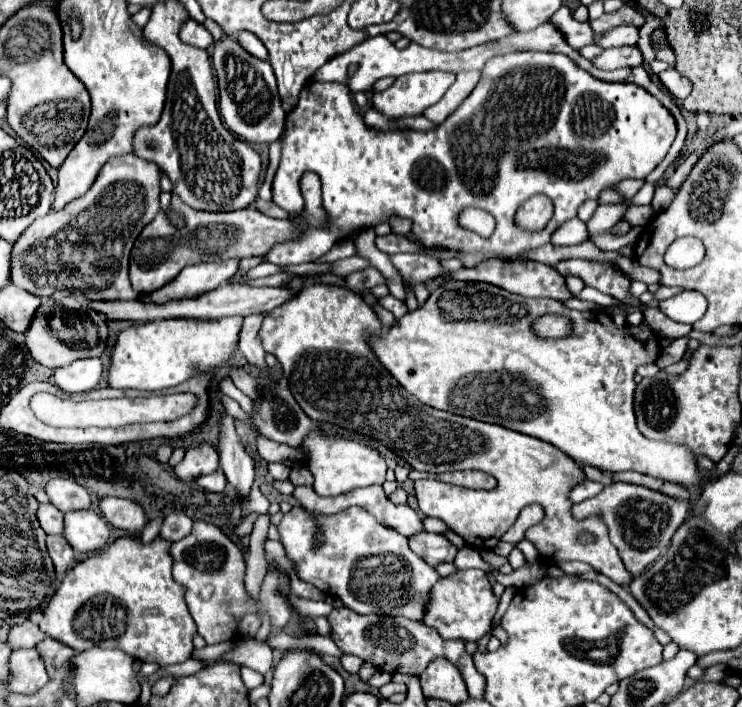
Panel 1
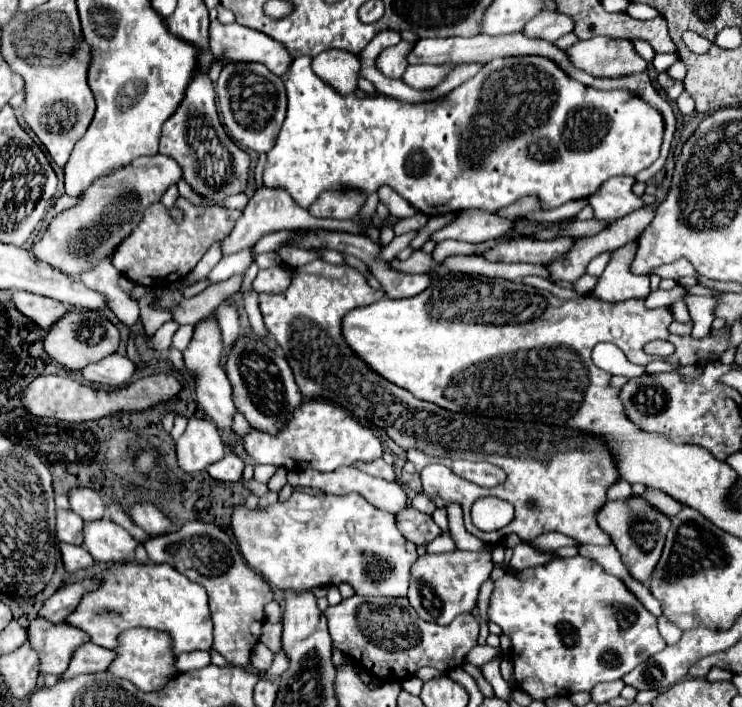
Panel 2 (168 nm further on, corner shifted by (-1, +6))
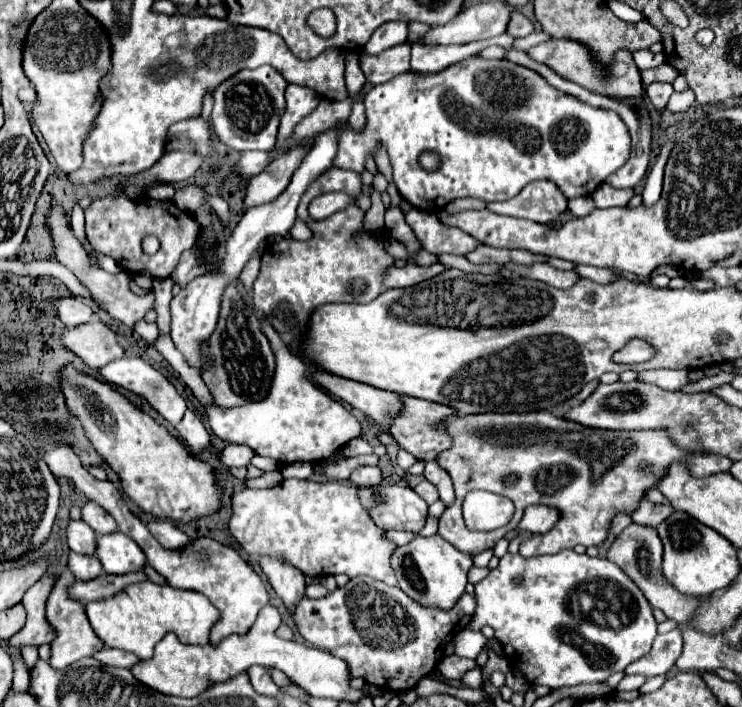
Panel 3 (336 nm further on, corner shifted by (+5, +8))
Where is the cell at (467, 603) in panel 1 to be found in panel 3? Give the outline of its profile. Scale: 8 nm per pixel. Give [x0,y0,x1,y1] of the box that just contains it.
[393,534,473,610]

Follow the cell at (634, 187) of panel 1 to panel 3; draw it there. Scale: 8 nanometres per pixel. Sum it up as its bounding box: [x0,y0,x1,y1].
[593,184,633,208]

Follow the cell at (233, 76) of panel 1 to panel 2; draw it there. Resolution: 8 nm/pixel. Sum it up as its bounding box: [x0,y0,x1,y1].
[217,64,287,154]

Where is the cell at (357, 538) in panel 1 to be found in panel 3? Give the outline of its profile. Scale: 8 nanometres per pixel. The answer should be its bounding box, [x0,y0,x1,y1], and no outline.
[229,480,397,586]

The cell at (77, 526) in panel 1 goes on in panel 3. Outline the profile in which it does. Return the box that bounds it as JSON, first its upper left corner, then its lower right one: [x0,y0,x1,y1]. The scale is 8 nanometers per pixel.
[95,532,145,574]

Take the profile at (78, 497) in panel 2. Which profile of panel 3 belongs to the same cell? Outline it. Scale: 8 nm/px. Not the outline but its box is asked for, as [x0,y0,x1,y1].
[81,502,117,534]

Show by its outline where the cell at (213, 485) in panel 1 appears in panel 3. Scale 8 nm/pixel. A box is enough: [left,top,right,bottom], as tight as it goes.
[219,444,253,468]

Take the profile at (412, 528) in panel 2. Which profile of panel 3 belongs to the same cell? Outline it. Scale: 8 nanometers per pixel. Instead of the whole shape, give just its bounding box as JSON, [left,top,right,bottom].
[359,484,427,534]

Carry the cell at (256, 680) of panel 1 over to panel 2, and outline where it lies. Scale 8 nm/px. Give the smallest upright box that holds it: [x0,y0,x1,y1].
[143,522,273,674]

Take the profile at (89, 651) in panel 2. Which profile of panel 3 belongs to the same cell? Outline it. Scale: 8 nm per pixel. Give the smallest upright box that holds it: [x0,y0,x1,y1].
[93,648,137,668]

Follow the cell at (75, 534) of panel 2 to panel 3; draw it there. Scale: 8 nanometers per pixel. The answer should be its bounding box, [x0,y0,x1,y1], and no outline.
[67,520,95,554]

